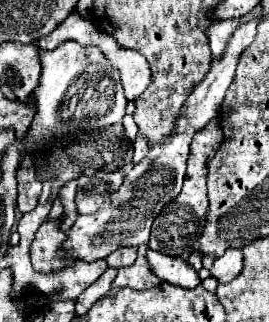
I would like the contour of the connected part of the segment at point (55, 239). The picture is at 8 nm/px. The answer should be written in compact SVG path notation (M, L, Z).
M61 220L45 222L35 234L35 240L31 244L31 262L37 272L55 272L67 264L73 264L69 262L69 258L65 258L65 262L57 260L57 254L61 252L61 242L65 240L59 224Z

